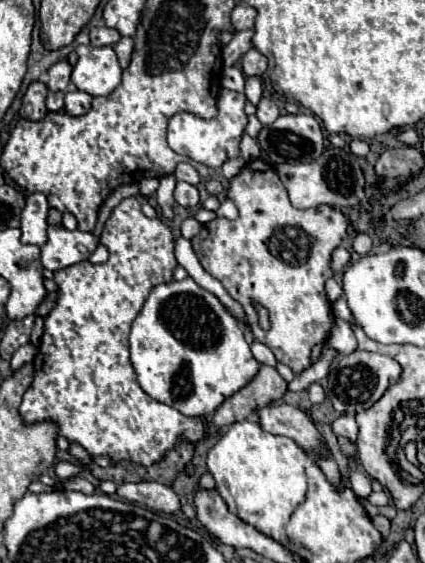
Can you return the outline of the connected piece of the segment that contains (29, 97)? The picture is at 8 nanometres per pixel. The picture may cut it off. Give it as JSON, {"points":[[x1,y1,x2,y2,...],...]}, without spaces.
{"points":[[31,83,25,97,23,97,23,105,19,109,19,115,29,121,41,121,49,113,45,107,47,93,49,93,49,89,43,83]]}

